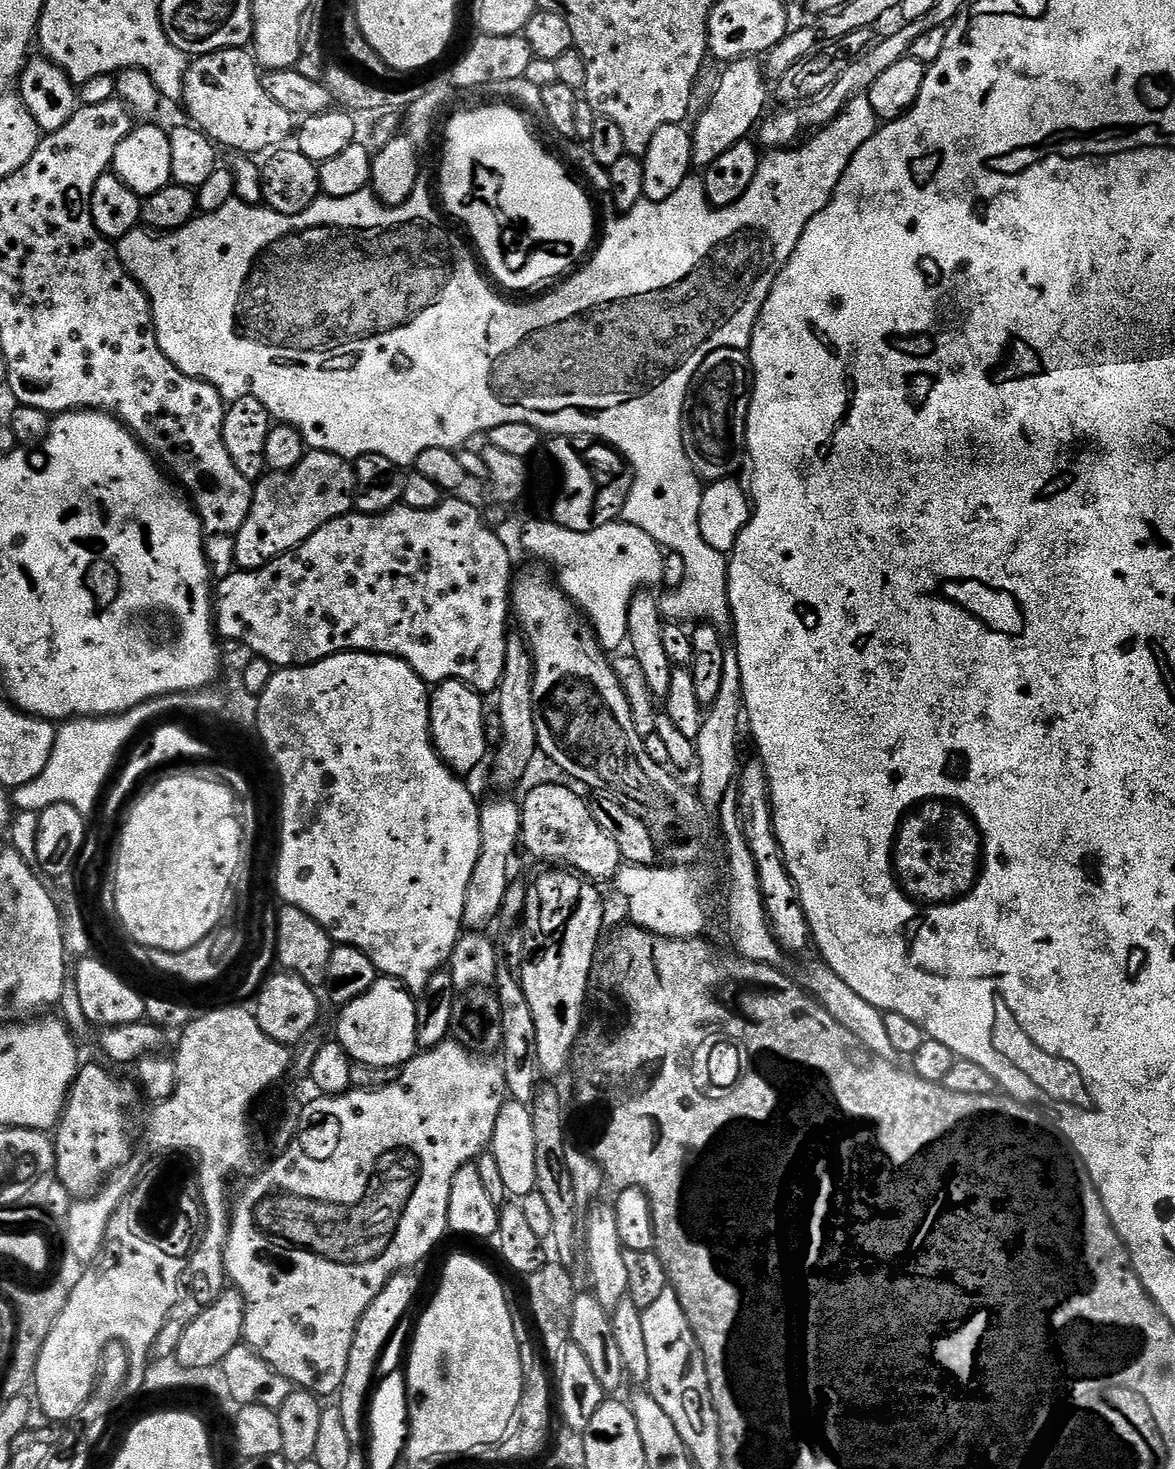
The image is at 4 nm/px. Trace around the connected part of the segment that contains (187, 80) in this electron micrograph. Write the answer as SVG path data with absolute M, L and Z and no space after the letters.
M227 48L211 52L205 56L197 56L188 65L188 73L184 75L184 99L182 107L188 111L188 116L193 125L209 136L213 144L221 149L233 148L236 154L256 154L252 152L264 152L276 150L281 147L284 139L291 137L294 132L294 117L266 90L260 81L262 72L258 67L255 55L243 48Z

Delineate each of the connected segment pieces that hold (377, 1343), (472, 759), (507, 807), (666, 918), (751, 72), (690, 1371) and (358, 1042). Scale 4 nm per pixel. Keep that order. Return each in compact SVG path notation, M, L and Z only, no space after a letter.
M399 1272L392 1276L390 1282L379 1292L378 1297L367 1308L359 1320L351 1342L350 1357L347 1362L346 1377L338 1393L338 1407L342 1410L342 1420L345 1423L346 1434L354 1446L360 1444L362 1430L364 1431L364 1413L366 1403L375 1381L376 1362L387 1344L390 1336L397 1328L400 1320L407 1312L418 1290L418 1280L412 1272Z
M447 680L444 684L435 685L428 702L432 745L441 760L457 774L474 771L483 762L484 755L490 752L484 704L480 700L483 700L481 695L472 688L457 680Z
M496 798L493 804L484 804L480 810L480 853L478 862L474 862L474 874L470 874L470 886L466 886L466 906L464 907L464 924L484 926L492 919L497 919L502 910L512 876L512 859L516 848L521 847L520 804L512 798Z
M628 864L616 873L614 887L628 899L627 919L639 928L674 940L703 937L708 916L704 913L702 900L707 898L710 890L705 876L698 868L680 866L664 866L661 872L652 871L656 870L639 864Z
M759 59L734 60L725 63L723 68L724 73L718 76L718 79L715 81L712 89L712 98L708 101L707 108L695 117L696 125L691 125L690 128L692 162L700 170L709 168L716 159L722 158L722 154L726 154L726 150L730 150L730 146L734 146L740 140L749 139L757 125L765 119L766 111L764 112L764 107L768 104L768 96L770 100L770 84L767 84L769 81L766 79L765 69L762 67Z
M675 1292L662 1293L655 1302L642 1311L642 1331L646 1337L646 1351L650 1361L650 1378L646 1391L671 1416L704 1416L704 1432L718 1433L718 1448L722 1448L722 1434L716 1407L710 1394L706 1362L696 1341L690 1318L678 1302Z
M378 978L362 998L354 998L354 1002L343 1005L339 1012L334 1036L353 1062L400 1068L417 1055L416 1000L413 993L396 980Z

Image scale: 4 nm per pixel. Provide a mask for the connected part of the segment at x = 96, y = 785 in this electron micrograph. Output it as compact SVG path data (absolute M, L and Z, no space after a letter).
M158 699L140 704L128 712L116 717L79 717L65 721L58 729L54 750L50 761L42 774L22 788L15 789L12 794L13 805L19 809L34 810L34 812L15 813L10 824L11 843L26 858L35 857L36 830L38 816L41 812L55 804L69 804L76 807L85 816L91 815L96 802L101 799L100 792L109 776L122 748L135 736L136 732L154 719L166 708L167 701Z

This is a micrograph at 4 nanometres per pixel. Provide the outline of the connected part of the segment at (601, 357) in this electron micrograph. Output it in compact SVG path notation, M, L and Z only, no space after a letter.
M868 95L855 96L825 128L811 133L799 146L769 151L761 159L754 182L750 182L750 190L746 190L746 194L742 194L742 198L738 198L738 202L734 202L729 208L712 207L708 202L708 195L704 192L703 179L696 174L689 175L688 179L682 182L682 186L678 186L678 190L670 194L670 198L658 201L644 200L634 206L632 212L627 213L626 220L632 223L628 233L616 232L612 236L614 243L624 244L621 248L597 247L583 267L573 271L563 283L556 286L561 288L556 288L553 292L546 293L541 300L532 300L529 304L511 304L499 296L501 293L486 279L469 245L464 245L440 221L440 216L432 205L432 196L424 186L415 188L412 197L397 208L384 207L376 199L375 192L365 190L350 194L350 198L321 195L309 208L302 210L302 214L293 216L278 214L267 206L244 204L241 200L233 198L218 210L197 215L196 219L176 232L157 234L138 226L134 231L120 237L118 251L124 268L140 283L148 296L154 330L162 354L166 354L166 358L170 358L170 362L174 362L174 366L182 370L182 374L214 386L226 402L241 400L247 396L258 398L258 402L266 406L273 421L297 428L309 449L338 454L345 458L381 456L390 458L390 462L408 470L415 465L419 456L426 454L426 450L463 449L467 445L464 443L474 439L479 432L480 435L487 434L494 430L494 426L506 426L506 422L524 422L526 426L534 426L540 433L549 437L591 436L599 438L605 444L611 444L628 461L632 473L632 491L624 503L623 522L644 530L662 549L681 556L684 569L688 572L688 584L680 584L677 588L665 591L665 596L659 597L660 615L668 622L694 620L693 622L723 626L722 624L727 625L730 620L728 562L725 553L716 552L706 546L702 538L700 507L704 488L700 477L692 468L690 458L686 458L682 442L682 422L690 400L692 379L696 377L696 371L700 369L706 357L714 354L714 350L747 349L748 343L752 341L754 326L758 322L758 314L778 274L786 266L790 254L794 254L794 246L798 246L802 230L806 230L814 214L818 214L828 205L846 166L850 166L856 151L876 133L877 127L878 121L874 108L870 106Z

